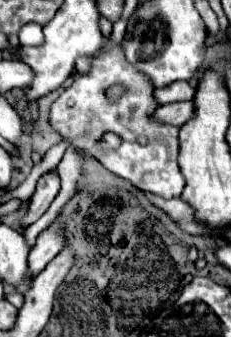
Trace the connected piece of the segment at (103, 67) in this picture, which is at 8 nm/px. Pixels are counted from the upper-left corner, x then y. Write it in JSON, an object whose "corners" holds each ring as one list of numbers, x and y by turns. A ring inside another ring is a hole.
{"corners":[[117,44,107,54,93,54,91,70,87,74,77,74,75,82,51,106,49,118,61,136,69,138,71,144,85,150,85,154,97,158,113,174,123,176,149,194,177,198,185,188,185,180,177,164,179,128,161,122,149,122,147,118,155,108,157,104,153,100,153,86,149,86,149,78,139,70,133,70,133,66,125,60,125,52],[111,84,123,84,127,88,117,102,109,102,105,98,105,88],[105,132,115,132,123,138,117,150,101,152,95,146]]}

